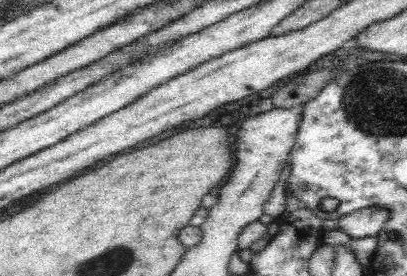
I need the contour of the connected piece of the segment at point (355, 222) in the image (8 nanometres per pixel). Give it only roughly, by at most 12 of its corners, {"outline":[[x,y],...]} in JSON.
{"outline":[[371,205],[342,217],[352,239],[378,236],[390,209]]}

